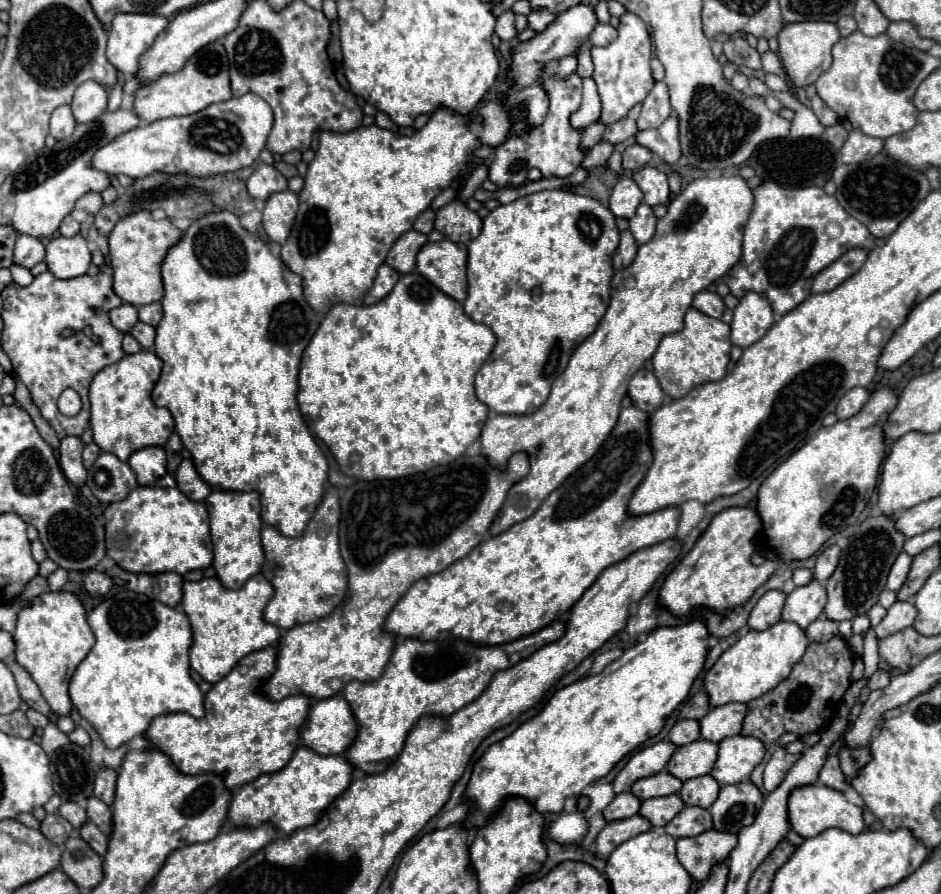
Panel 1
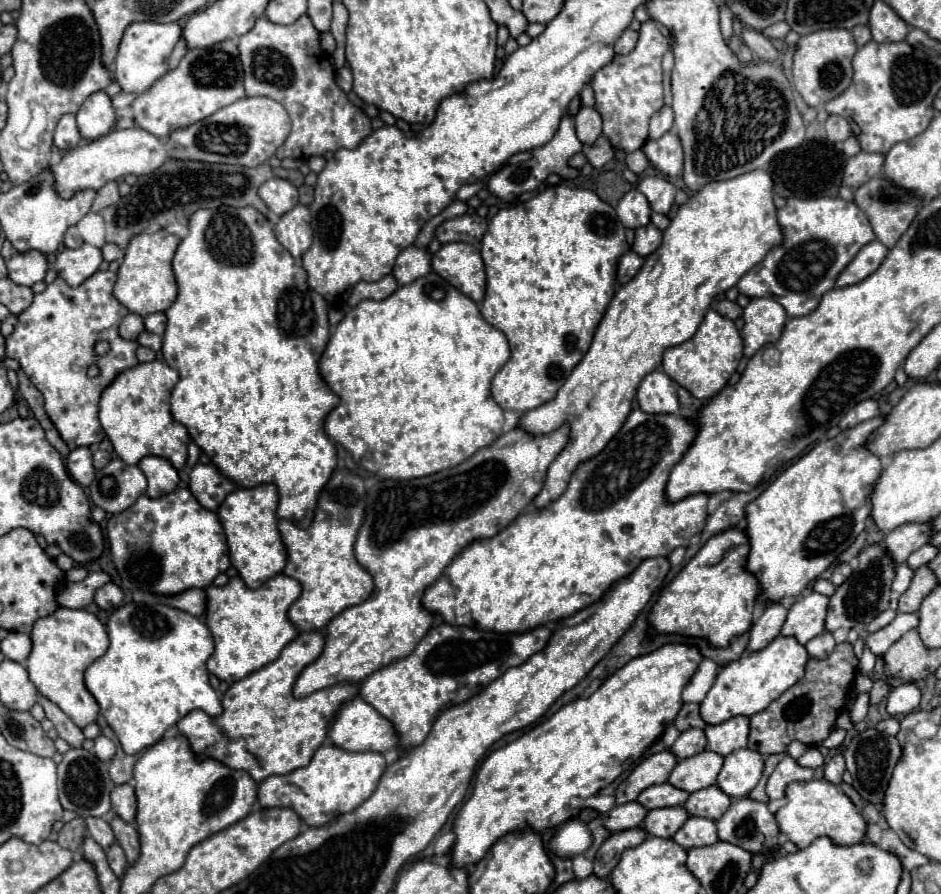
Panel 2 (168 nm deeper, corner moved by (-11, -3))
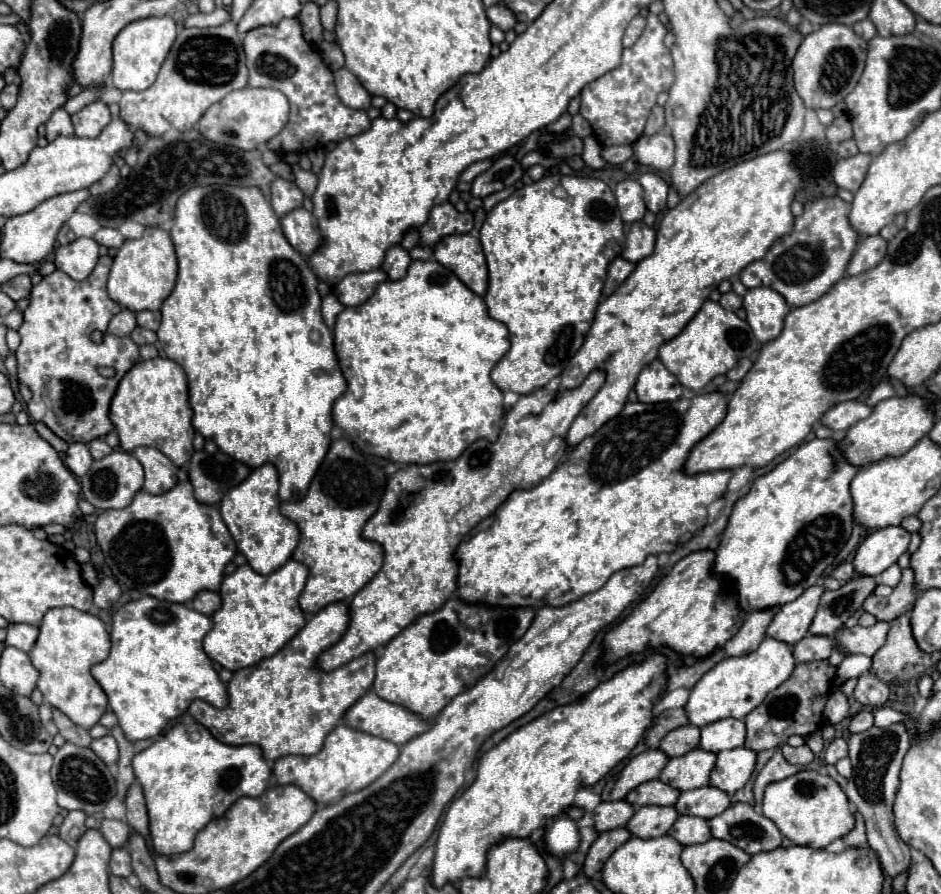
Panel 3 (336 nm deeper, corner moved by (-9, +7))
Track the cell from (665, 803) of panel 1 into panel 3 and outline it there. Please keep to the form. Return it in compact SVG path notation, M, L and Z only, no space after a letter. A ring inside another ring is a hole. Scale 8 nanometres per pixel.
M646 805L638 807L634 817L628 821L628 831L636 837L650 839L650 837L660 837L666 835L668 829L674 825L678 819L676 807L658 807L658 805Z

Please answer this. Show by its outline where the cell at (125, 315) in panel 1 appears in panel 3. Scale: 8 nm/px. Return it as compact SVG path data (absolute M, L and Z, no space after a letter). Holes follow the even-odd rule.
M122 309L118 315L112 317L108 325L108 333L122 337L122 335L130 335L134 327L136 327L136 313L130 309Z

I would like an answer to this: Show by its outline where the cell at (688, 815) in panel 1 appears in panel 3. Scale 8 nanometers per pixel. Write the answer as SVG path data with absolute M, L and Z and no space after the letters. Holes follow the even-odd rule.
M680 815L676 823L670 827L668 835L672 835L680 845L706 843L712 837L708 821L694 815Z

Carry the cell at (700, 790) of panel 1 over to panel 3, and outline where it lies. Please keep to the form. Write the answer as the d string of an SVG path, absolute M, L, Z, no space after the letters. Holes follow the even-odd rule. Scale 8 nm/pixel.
M712 785L682 791L676 801L678 813L696 815L696 817L704 817L704 819L712 819L712 817L720 815L728 805L730 805L730 795Z

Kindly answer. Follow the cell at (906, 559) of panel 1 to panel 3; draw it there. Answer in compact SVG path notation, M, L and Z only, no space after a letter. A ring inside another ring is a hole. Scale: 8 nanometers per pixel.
M894 563L894 565L890 565L886 571L882 571L882 573L876 577L876 581L878 581L878 583L884 583L884 585L890 585L890 587L896 587L900 577L902 577L902 569L898 567L898 563Z

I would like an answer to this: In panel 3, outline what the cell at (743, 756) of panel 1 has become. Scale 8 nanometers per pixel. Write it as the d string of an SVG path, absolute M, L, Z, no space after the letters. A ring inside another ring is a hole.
M736 747L718 753L716 767L710 775L710 785L734 795L740 787L746 785L756 767L756 753L748 747Z

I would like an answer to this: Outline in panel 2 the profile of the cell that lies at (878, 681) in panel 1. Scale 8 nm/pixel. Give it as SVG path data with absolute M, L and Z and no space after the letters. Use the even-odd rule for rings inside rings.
M880 679L880 681L876 681L874 685L872 685L872 689L870 689L870 705L878 705L878 703L882 703L882 699L886 697L890 693L890 685L888 685L888 681L884 681L884 679Z

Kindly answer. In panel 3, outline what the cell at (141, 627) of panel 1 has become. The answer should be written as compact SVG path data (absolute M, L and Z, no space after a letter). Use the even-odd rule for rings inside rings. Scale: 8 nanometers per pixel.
M142 597L138 601L128 601L112 615L112 651L108 659L92 667L92 677L104 689L108 697L108 707L118 717L118 723L128 741L152 739L162 733L162 729L176 717L180 717L192 701L202 699L214 707L226 707L228 695L212 661L202 649L202 639L212 629L212 619L194 611L190 605L166 603L154 597Z

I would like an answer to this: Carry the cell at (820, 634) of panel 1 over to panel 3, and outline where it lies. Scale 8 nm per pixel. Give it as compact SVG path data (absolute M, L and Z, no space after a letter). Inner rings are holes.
M806 635L794 645L796 661L820 661L828 659L832 653L832 637L826 635Z

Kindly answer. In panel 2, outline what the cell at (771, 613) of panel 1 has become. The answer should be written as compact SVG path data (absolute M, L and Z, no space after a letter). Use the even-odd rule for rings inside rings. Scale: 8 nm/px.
M782 603L768 605L760 615L760 619L750 629L750 641L746 651L756 653L756 651L762 651L766 645L770 645L780 635L780 629L786 621L786 613L788 609Z

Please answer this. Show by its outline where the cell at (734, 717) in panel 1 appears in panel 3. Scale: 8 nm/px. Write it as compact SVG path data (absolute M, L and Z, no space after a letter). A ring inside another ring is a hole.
M720 719L702 727L700 747L712 753L720 753L724 749L734 749L744 745L746 725L740 719Z

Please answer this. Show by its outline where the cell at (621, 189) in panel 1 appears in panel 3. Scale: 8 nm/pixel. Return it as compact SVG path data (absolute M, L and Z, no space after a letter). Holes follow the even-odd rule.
M624 179L616 185L616 201L618 201L618 209L622 213L622 221L626 223L634 223L640 221L646 213L646 205L644 205L644 195L642 195L642 187L636 179Z

